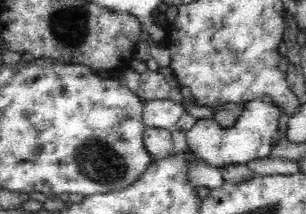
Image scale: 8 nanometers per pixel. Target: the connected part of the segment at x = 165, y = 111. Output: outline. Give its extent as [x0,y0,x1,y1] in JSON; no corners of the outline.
[142,98,213,130]

